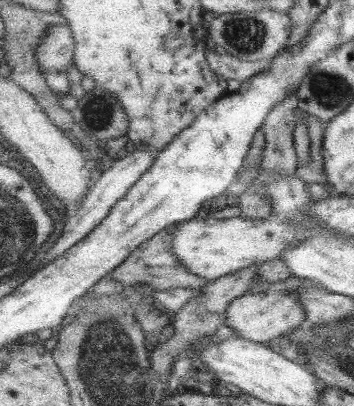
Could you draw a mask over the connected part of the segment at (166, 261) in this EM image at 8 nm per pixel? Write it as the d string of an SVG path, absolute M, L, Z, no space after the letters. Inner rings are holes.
M176 225L170 226L162 233L156 234L150 241L140 245L130 257L116 268L114 273L106 277L114 277L125 287L152 286L156 291L166 291L178 288L202 289L207 284L207 278L202 278L184 268L184 264L172 254L172 241L174 241Z

